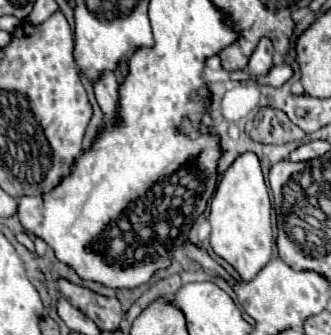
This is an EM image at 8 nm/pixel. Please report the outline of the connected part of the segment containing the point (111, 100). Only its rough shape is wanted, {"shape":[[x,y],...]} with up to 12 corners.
{"shape":[[112,71],[94,81],[96,101],[108,121],[116,119],[118,81]]}

